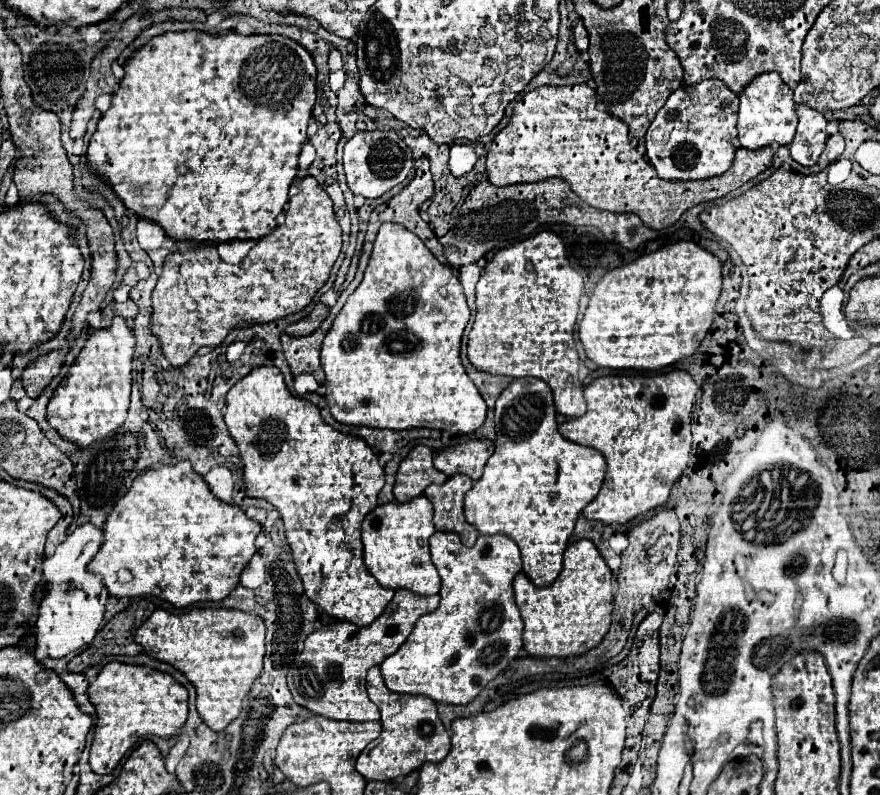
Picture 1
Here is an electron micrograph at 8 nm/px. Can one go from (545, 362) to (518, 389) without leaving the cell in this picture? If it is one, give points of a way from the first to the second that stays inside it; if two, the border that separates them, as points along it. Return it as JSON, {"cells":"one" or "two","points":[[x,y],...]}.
{"cells":"two","points":[[513,378],[537,377],[538,379],[542,379],[542,381],[545,381],[552,390],[553,400],[555,403],[555,408],[557,409],[557,413]]}

